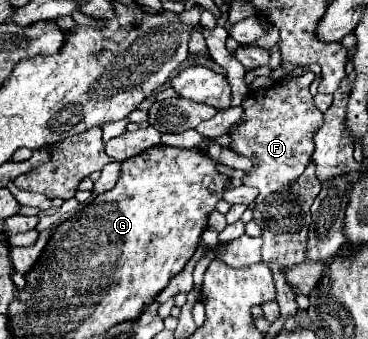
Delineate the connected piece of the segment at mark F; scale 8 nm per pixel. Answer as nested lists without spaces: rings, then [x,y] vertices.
[[[305,71],[293,79],[273,83],[265,89],[265,93],[249,93],[241,103],[241,119],[229,129],[233,139],[231,149],[253,161],[253,169],[245,173],[243,183],[259,189],[259,201],[279,187],[291,185],[311,161],[315,149],[313,135],[323,125],[323,113],[313,105],[313,95],[309,93],[313,79],[315,73]]]

